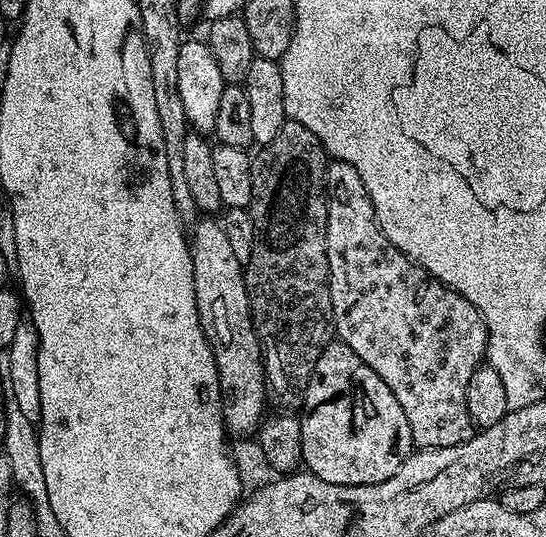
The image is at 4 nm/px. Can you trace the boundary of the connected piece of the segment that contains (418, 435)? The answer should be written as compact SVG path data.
M328 161L327 164L327 251L329 252L329 296L333 300L334 333L397 396L405 420L409 420L411 440L416 447L456 446L469 440L473 423L465 404L465 388L487 352L487 325L481 312L465 296L450 290L410 262L381 232L361 176L353 164Z

